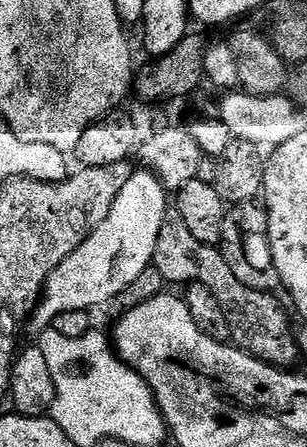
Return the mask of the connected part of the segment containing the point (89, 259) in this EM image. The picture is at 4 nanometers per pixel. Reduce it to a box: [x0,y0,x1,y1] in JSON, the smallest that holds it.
[30,170,170,334]

